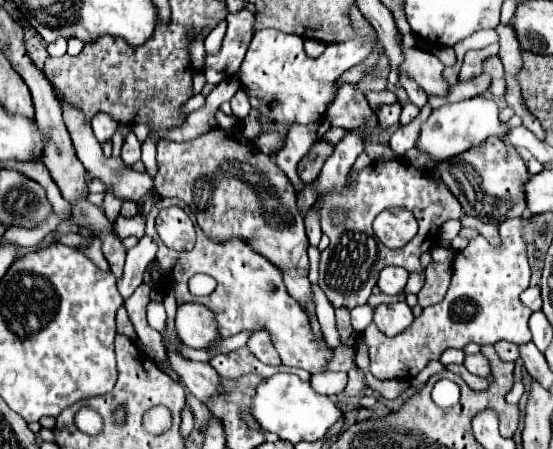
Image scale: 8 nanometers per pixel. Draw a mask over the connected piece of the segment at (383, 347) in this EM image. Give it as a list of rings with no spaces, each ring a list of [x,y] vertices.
[[[534,215],[500,223],[500,245],[490,245],[478,235],[464,251],[456,253],[452,261],[452,283],[444,301],[426,307],[422,315],[416,317],[410,331],[386,337],[374,323],[370,323],[362,333],[362,341],[368,345],[370,373],[376,379],[414,379],[428,361],[438,359],[448,347],[464,347],[470,341],[478,345],[494,345],[498,341],[510,341],[516,345],[528,343],[532,339],[528,329],[532,311],[522,305],[520,293],[530,285],[524,227],[532,219]]]

